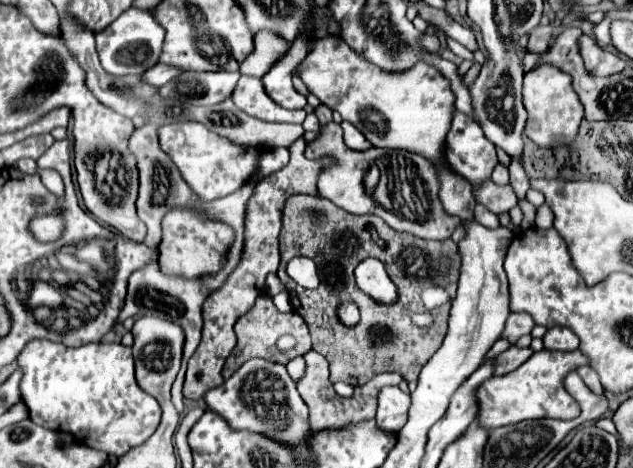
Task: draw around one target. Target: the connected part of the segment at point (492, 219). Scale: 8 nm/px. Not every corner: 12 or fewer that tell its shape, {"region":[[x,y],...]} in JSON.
{"region":[[482,205],[474,209],[474,221],[498,229],[498,217]]}

